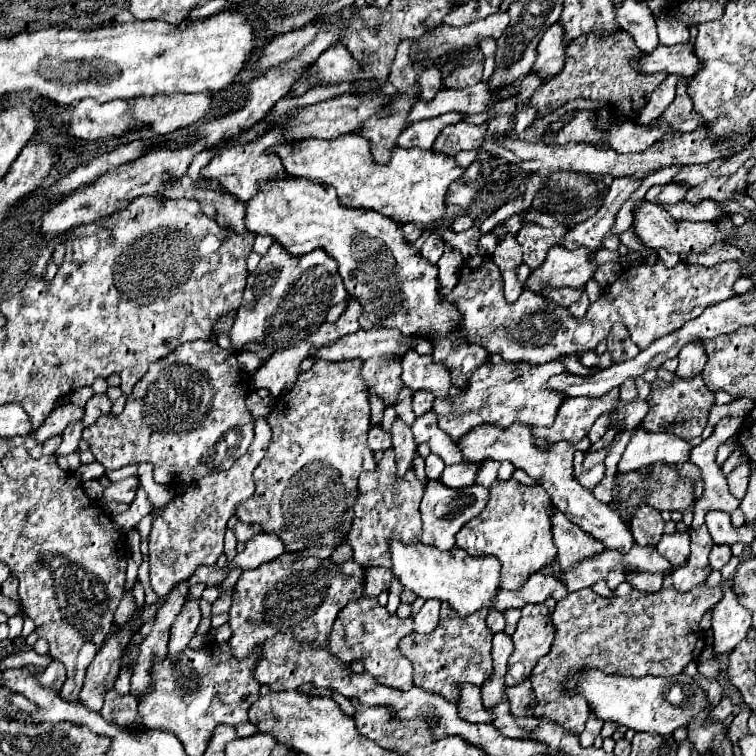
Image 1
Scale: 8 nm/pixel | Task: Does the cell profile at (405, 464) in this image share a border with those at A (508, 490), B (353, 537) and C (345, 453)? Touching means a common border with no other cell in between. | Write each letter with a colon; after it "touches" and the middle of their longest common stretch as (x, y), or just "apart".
A: apart
B: touches (396, 466)
C: apart

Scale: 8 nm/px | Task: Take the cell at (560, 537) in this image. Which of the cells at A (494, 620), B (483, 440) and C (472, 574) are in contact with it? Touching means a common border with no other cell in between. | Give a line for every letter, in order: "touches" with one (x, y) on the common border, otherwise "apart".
A: apart
B: touches (579, 526)
C: apart

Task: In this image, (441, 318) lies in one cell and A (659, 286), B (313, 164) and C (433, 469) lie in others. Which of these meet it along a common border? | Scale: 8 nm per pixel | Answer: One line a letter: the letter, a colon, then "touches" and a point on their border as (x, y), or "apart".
A: touches (457, 324)
B: touches (340, 201)
C: apart

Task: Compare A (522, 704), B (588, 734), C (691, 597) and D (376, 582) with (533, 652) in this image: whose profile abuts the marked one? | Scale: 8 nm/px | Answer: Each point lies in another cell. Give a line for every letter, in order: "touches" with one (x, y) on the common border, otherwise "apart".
A: touches (518, 683)
B: apart
C: touches (551, 642)
D: apart

